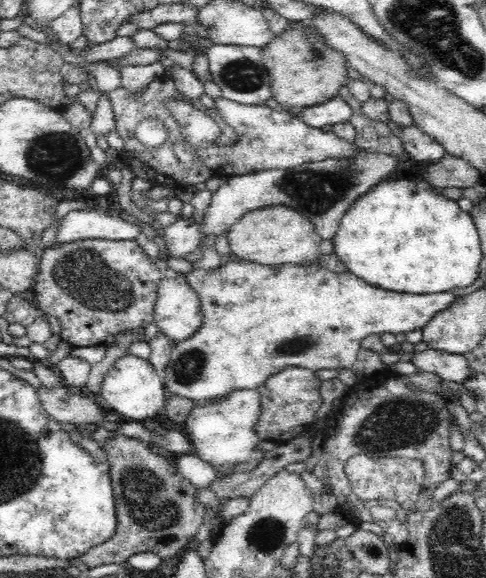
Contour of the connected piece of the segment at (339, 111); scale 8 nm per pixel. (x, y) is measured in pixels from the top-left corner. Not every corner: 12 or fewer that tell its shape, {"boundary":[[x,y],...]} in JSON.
{"boundary":[[341,96],[297,113],[322,128],[349,121],[353,109]]}

